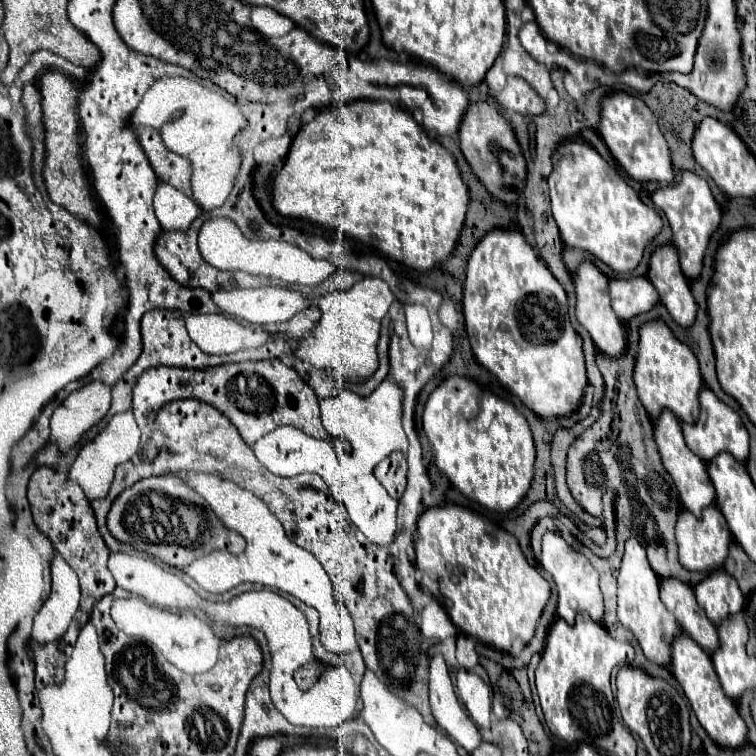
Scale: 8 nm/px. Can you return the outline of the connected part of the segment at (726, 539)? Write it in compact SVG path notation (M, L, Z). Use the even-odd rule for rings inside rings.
M708 505L702 511L702 519L694 517L690 511L682 511L676 519L676 541L678 541L678 557L684 569L688 571L706 571L720 567L728 555L730 545L730 529L716 505Z

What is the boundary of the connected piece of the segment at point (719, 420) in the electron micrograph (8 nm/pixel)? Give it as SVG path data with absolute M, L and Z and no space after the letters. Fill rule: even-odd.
M704 387L700 391L700 421L696 421L694 425L686 425L682 423L682 431L684 431L684 441L686 445L704 461L710 461L712 457L716 457L716 453L728 451L736 457L736 461L746 461L748 459L748 447L750 447L750 437L746 427L742 425L740 415L724 405L712 389Z

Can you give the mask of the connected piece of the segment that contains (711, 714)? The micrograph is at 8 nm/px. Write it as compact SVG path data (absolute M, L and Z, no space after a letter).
M686 633L678 635L670 643L670 669L680 683L686 699L690 701L692 711L696 713L700 725L706 729L706 733L720 745L720 747L742 747L746 743L746 723L740 719L736 703L724 695L720 689L720 681L716 677L710 653L702 649L692 637Z

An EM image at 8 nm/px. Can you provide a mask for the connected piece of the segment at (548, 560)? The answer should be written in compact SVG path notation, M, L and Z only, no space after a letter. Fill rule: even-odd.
M546 533L542 537L540 565L544 571L548 571L552 575L552 579L556 583L556 589L558 589L556 615L558 617L562 617L568 625L572 625L576 613L586 611L592 617L592 621L602 621L602 593L598 587L598 573L582 553L576 553L570 545L566 545L562 535Z

